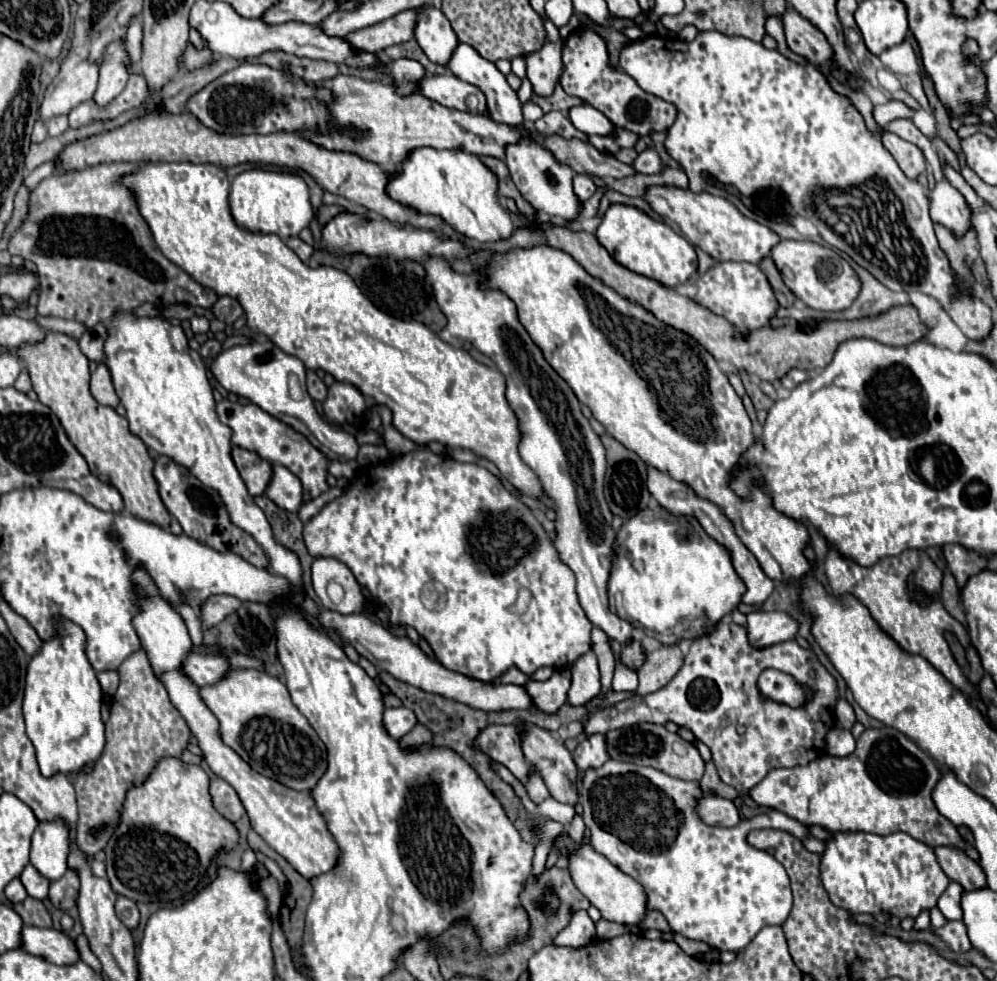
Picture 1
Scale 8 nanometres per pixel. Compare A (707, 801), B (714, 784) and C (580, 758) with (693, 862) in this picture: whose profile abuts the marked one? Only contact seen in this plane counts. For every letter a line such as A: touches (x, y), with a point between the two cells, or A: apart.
A: touches (705, 822)
B: touches (700, 787)
C: touches (595, 768)

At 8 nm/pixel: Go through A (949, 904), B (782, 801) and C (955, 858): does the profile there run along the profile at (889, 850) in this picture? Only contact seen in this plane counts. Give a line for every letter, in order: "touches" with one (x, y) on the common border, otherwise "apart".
A: touches (942, 893)
B: touches (886, 835)
C: touches (940, 865)

